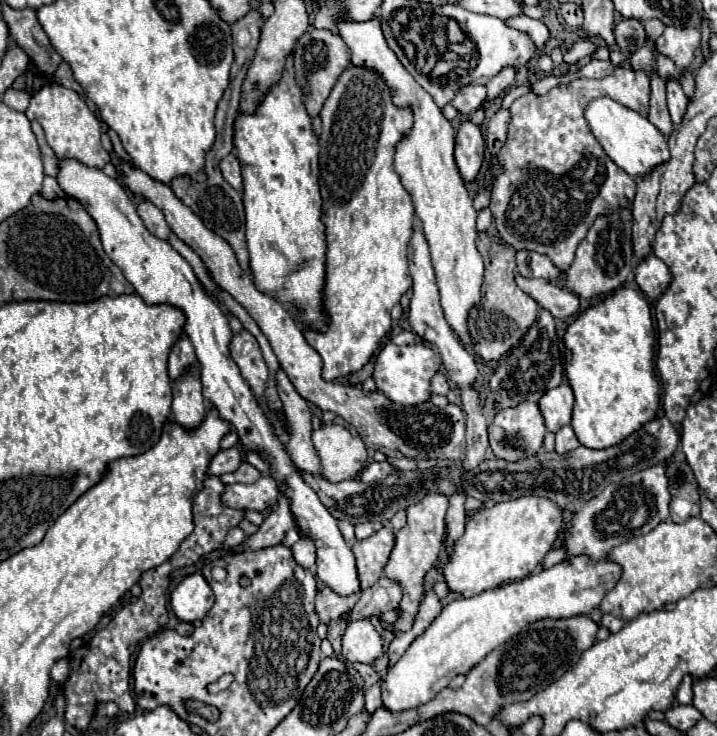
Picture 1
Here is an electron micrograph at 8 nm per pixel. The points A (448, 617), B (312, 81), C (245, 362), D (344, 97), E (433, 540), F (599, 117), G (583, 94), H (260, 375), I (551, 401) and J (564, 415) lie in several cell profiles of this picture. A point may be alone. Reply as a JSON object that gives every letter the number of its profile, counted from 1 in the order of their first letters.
{"A":1,"B":2,"C":3,"D":4,"E":5,"F":6,"G":7,"H":3,"I":8,"J":8}

